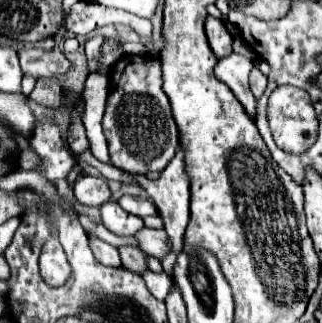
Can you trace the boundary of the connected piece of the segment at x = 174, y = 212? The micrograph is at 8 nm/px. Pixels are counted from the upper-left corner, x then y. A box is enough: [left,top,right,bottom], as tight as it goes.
[133,152,189,278]

